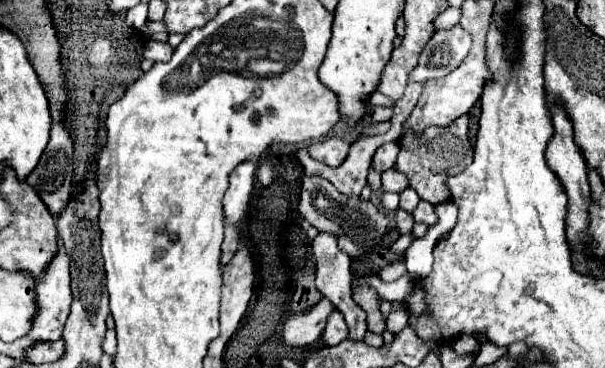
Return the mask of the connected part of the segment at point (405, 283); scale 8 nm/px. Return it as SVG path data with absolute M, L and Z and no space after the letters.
M368 275L368 277L356 277L356 285L362 283L372 283L372 287L376 289L376 293L386 299L386 301L402 301L406 299L406 295L410 295L410 287L412 287L412 277L402 277L398 281L392 283L384 283L378 275Z

